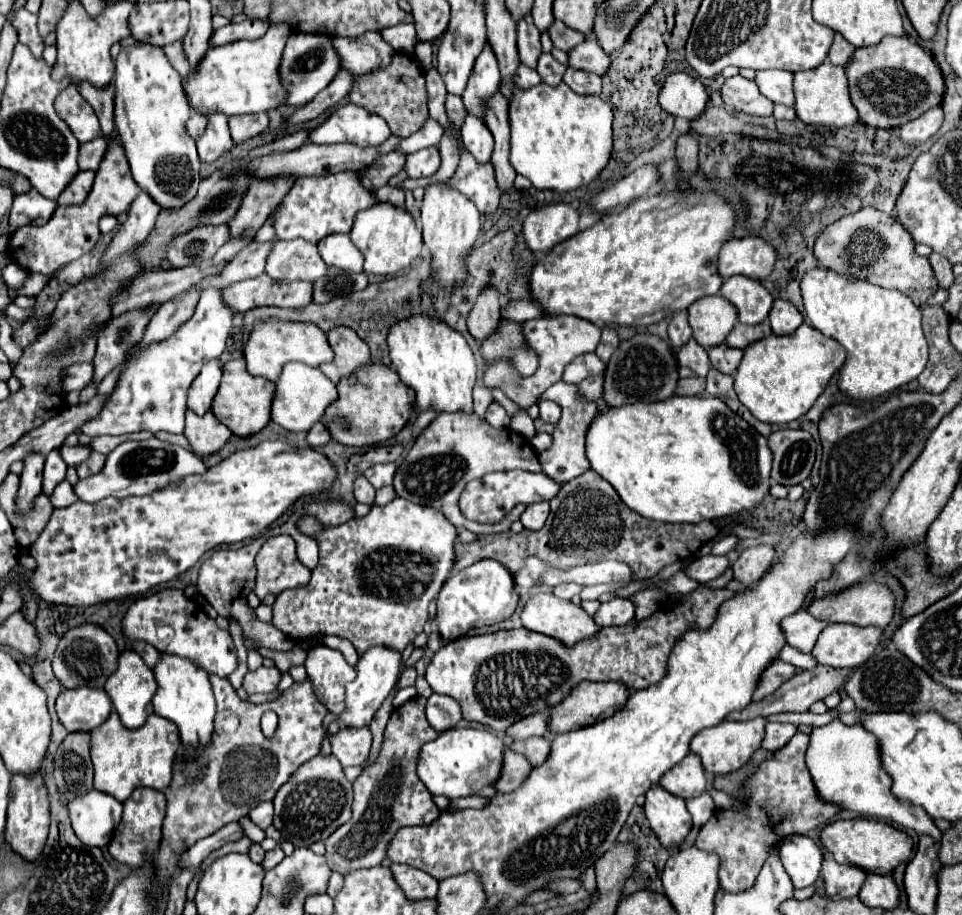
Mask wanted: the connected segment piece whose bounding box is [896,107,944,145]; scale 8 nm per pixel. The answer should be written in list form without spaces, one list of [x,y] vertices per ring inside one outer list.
[[[932,107],[926,113],[922,113],[918,119],[902,125],[896,129],[896,133],[900,135],[900,139],[904,139],[906,143],[924,143],[926,139],[930,139],[942,125],[944,119],[944,111],[942,107]]]

